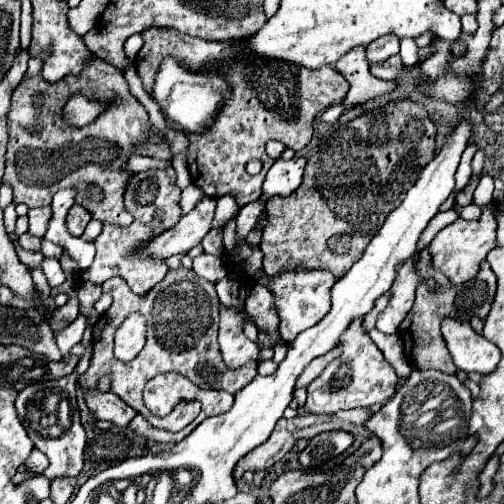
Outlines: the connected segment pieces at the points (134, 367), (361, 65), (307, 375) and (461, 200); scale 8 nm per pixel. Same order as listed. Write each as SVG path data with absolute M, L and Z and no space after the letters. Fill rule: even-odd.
M184 266L170 270L164 276L164 280L160 284L156 284L144 296L136 296L134 292L130 292L130 288L126 288L126 282L118 280L118 278L110 278L104 284L104 290L108 290L112 294L114 302L108 308L108 312L102 314L100 320L92 328L92 332L94 332L92 362L90 362L88 372L78 378L82 392L96 390L98 376L110 376L112 392L118 394L122 400L126 400L126 404L130 408L134 408L138 414L142 414L152 426L158 426L158 428L164 428L170 432L178 432L184 428L182 420L164 420L162 422L160 418L152 416L152 412L148 412L148 408L144 408L142 390L150 378L154 378L160 372L178 372L200 388L214 388L214 390L222 388L226 392L236 394L242 388L242 384L248 384L256 376L256 364L246 364L246 366L240 366L238 370L226 368L226 364L220 356L218 340L216 340L216 336L218 336L216 288L212 282L196 276L192 270L186 270ZM132 312L140 312L146 318L148 340L146 340L146 346L142 348L142 352L132 362L124 364L124 362L116 360L116 356L114 356L113 338L117 322L119 320L123 322ZM102 318L109 320L106 326L102 326ZM206 366L214 366L214 368L206 368Z
M352 48L348 54L338 60L334 66L350 84L350 92L346 96L348 106L356 106L366 102L368 98L376 98L380 94L392 92L396 88L394 82L384 82L374 78L368 72L368 62L366 62L366 48Z
M336 348L334 352L330 350L326 356L320 356L320 358L312 360L312 362L306 366L306 370L302 370L302 374L298 376L298 380L296 380L296 388L308 386L308 384L318 376L318 372L322 372L322 368L324 368L330 360L334 360L334 356L338 356L338 348Z
M473 175L468 184L466 184L466 188L464 188L462 192L458 192L458 196L456 196L456 200L454 200L456 206L468 206L468 204L472 204L472 192L474 192L476 184L479 183L479 179L480 176Z

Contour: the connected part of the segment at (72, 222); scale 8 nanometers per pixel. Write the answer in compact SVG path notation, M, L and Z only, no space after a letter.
M74 204L70 210L68 210L68 216L66 216L66 224L68 224L68 232L72 236L82 236L86 224L90 222L90 212L78 204Z

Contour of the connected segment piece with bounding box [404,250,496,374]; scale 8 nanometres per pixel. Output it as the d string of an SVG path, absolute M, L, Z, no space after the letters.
M424 250L422 256L420 256L420 262L418 262L418 272L424 276L424 278L436 278L438 282L438 292L430 292L428 286L422 282L416 290L416 300L414 300L414 306L410 310L410 340L406 340L406 358L412 360L416 364L416 368L420 370L428 370L428 368L436 368L436 370L442 370L446 374L454 374L456 366L452 362L452 356L446 348L446 342L440 334L440 322L444 316L458 316L462 320L470 320L472 316L480 316L480 318L486 318L488 312L490 312L490 306L492 306L492 298L494 298L494 292L496 292L496 276L490 268L490 264L484 260L482 262L482 268L478 272L478 276L466 284L460 284L460 286L454 286L450 284L450 280L436 268L432 268L432 258L430 258L430 252Z

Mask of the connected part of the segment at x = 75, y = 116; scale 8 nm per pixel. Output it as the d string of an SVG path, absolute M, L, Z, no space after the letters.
M78 92L68 100L64 108L64 120L70 126L86 126L90 124L90 120L98 118L102 108L104 108L104 102L92 100L90 96L84 96L82 92Z

